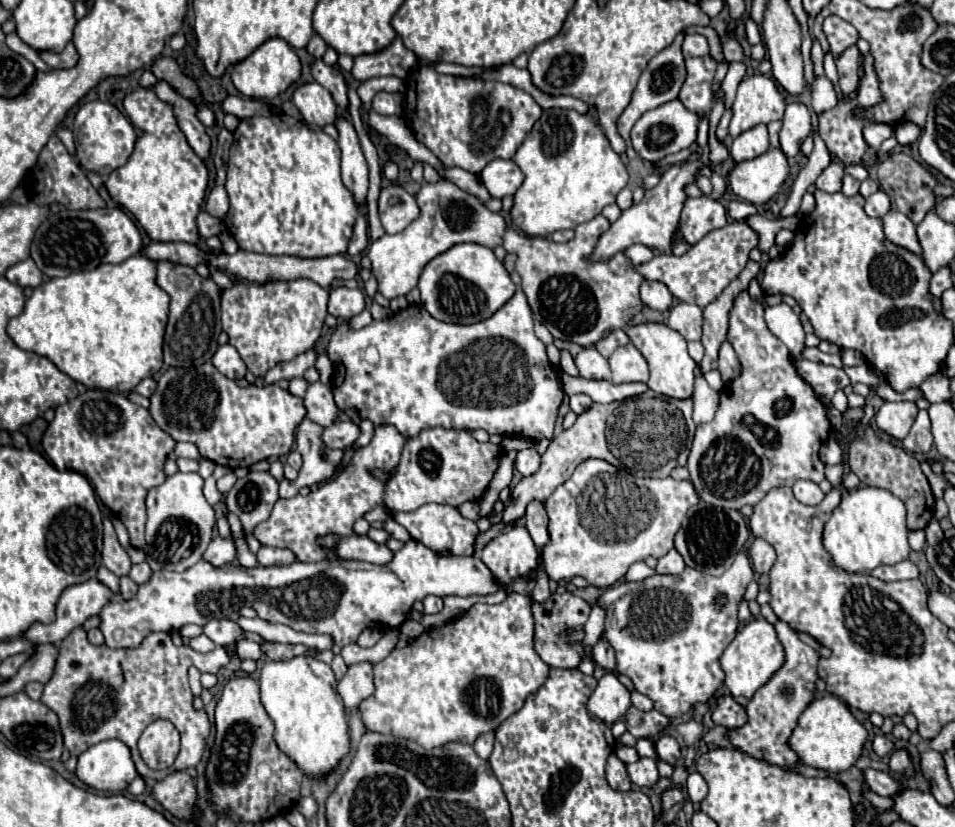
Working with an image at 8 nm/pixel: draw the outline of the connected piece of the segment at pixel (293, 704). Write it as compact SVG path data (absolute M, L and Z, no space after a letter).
M294 656L290 660L266 662L260 672L258 682L260 682L262 704L268 712L268 716L276 724L274 740L276 740L278 748L284 754L288 754L298 764L298 768L308 776L326 774L332 768L336 768L340 758L346 756L350 750L350 734L348 734L344 704L336 692L336 678L334 678L332 668L328 664L324 664L322 660L316 660L314 656Z

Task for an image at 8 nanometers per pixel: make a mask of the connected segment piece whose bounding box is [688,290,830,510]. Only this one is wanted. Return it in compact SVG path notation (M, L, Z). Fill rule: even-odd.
M748 290L736 296L730 310L728 342L742 364L742 372L720 390L718 412L710 424L698 426L688 456L690 482L700 500L712 506L740 510L744 504L754 506L760 502L776 486L792 486L796 480L822 482L824 464L818 458L818 450L830 436L824 404L796 372L788 348L764 322L764 306L752 300ZM718 438L738 438L740 442L736 444L742 444L742 448L714 442Z

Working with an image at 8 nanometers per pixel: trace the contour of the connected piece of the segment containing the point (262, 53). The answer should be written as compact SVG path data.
M270 38L262 46L258 46L250 56L232 66L232 82L234 86L248 98L256 100L272 100L282 94L290 84L300 78L300 60L292 46L282 38Z

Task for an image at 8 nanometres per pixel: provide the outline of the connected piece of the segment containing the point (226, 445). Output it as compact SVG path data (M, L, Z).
M206 362L198 368L168 368L160 378L154 394L150 396L150 414L154 422L168 432L174 440L192 442L202 458L208 458L216 464L228 468L252 466L270 456L284 456L292 450L294 432L302 418L306 416L306 408L302 398L292 396L288 390L282 390L278 384L270 386L238 386L234 380L228 380L220 374L212 362Z

